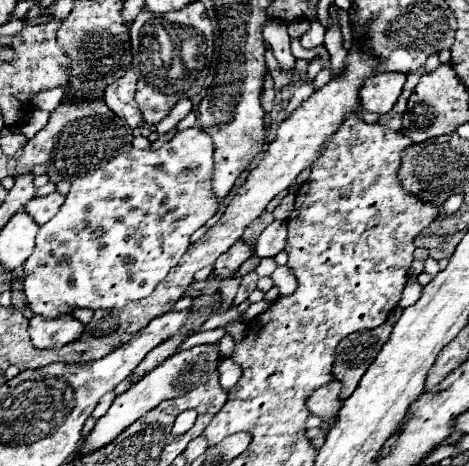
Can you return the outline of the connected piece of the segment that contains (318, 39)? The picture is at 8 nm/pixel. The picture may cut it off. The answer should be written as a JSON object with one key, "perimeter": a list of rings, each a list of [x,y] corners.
{"perimeter":[[[314,20],[314,22],[310,22],[310,24],[312,24],[312,28],[300,38],[300,44],[302,44],[306,50],[312,50],[312,48],[324,44],[324,28],[322,28],[322,24],[320,24],[318,20]]]}

